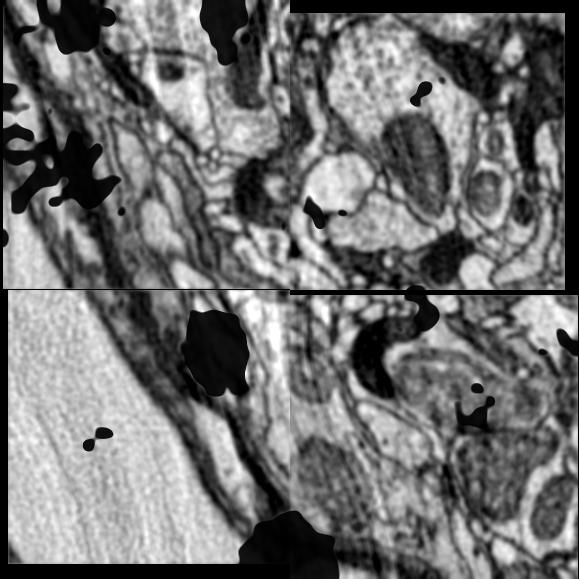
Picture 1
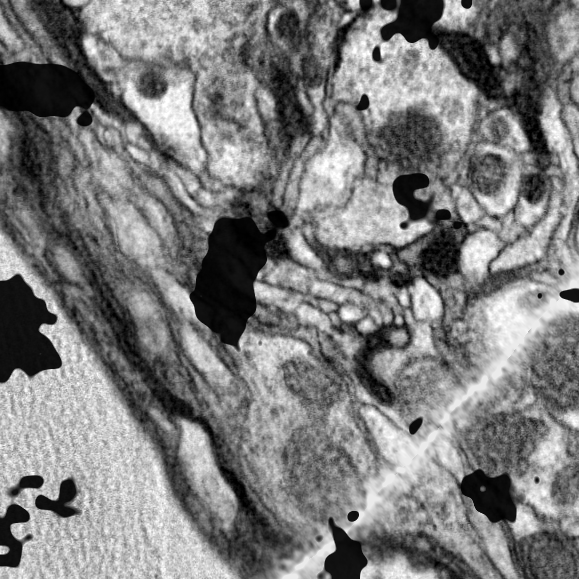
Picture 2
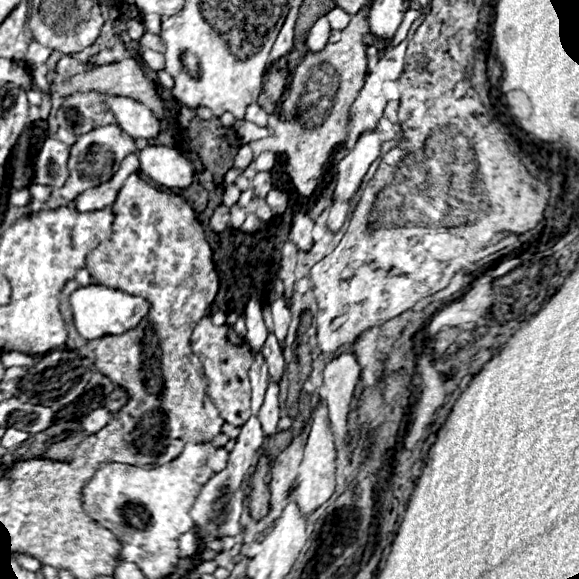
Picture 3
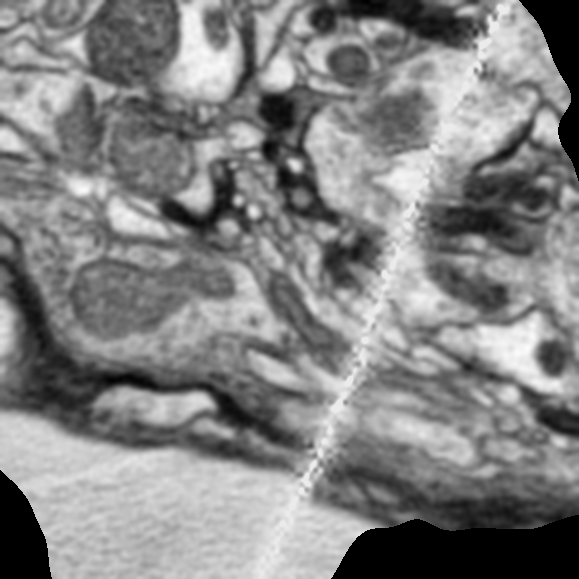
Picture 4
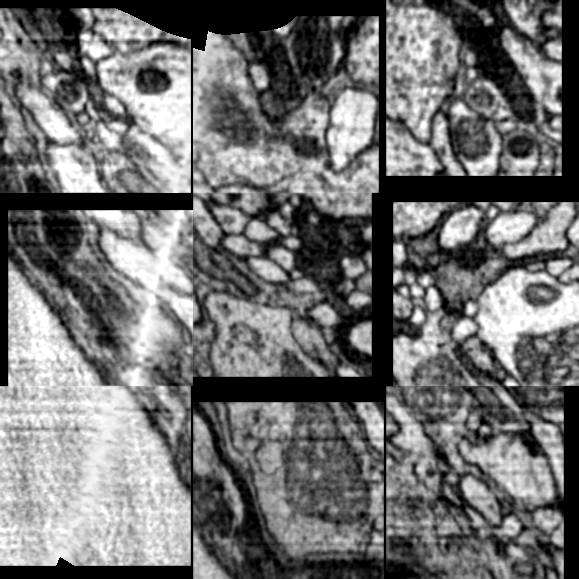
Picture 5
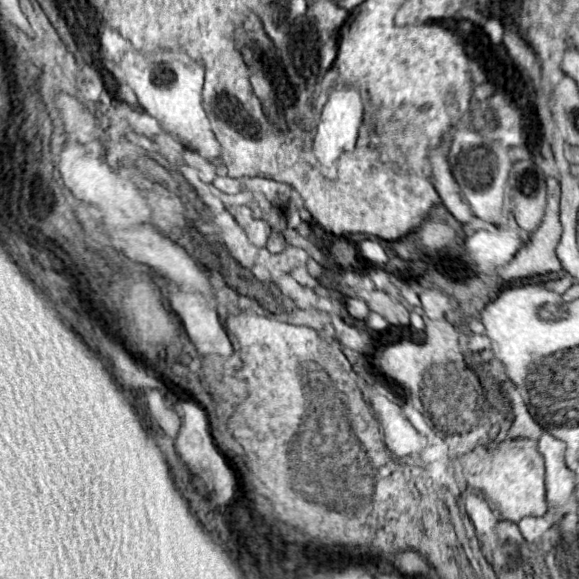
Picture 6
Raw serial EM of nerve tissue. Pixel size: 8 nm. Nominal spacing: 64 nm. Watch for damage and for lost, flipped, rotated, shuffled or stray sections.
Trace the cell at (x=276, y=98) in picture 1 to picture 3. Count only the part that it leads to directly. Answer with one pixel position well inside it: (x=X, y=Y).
(x=93, y=422)

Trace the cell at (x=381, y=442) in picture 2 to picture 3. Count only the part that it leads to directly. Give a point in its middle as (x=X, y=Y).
(x=351, y=169)

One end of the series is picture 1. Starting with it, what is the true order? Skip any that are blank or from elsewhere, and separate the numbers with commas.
1, 2, 4, 6, 5, 3

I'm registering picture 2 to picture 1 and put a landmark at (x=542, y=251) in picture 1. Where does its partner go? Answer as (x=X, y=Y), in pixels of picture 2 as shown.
(x=548, y=233)

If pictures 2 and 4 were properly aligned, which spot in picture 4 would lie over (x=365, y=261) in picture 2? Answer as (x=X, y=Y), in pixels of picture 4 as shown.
(x=297, y=178)

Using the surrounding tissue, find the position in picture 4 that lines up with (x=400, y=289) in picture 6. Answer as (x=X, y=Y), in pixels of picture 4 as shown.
(x=261, y=162)

